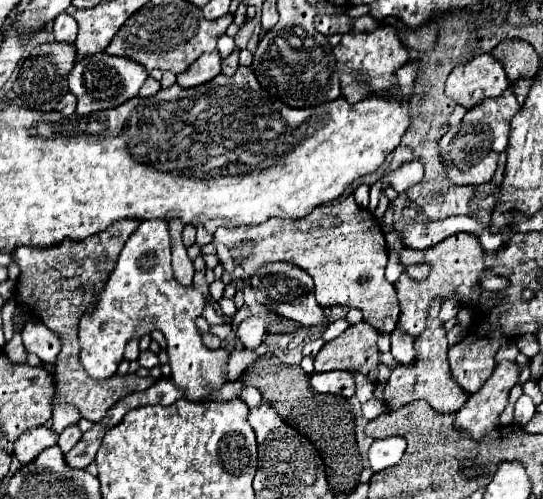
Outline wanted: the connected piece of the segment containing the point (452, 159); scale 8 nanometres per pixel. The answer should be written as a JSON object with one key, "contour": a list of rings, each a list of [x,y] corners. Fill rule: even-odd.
{"contour":[[[508,88],[502,96],[484,100],[476,108],[470,108],[464,120],[458,126],[452,126],[444,138],[438,142],[442,162],[448,168],[448,178],[458,186],[480,186],[490,182],[498,164],[500,152],[508,146],[510,134],[510,120],[520,110],[520,104],[514,100],[512,88]]]}

